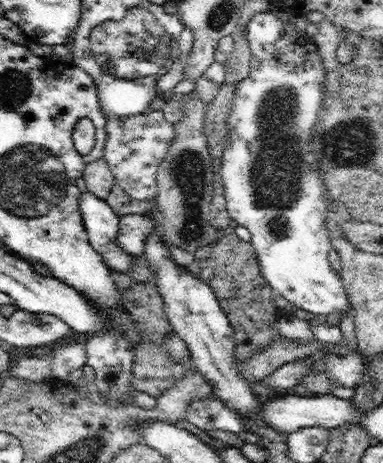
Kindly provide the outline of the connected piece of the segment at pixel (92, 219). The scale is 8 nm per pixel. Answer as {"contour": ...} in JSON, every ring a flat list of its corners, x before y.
{"contour":[[84,192,79,199,85,232,91,246,102,256,110,269,129,273,132,255,121,251,116,236,120,217,114,213,106,200,92,192]]}

